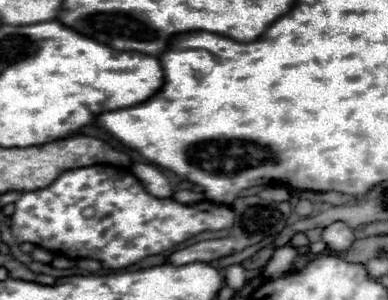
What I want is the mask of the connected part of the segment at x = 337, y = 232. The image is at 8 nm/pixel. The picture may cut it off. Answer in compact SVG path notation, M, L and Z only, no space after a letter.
M332 223L324 229L322 239L328 243L328 249L332 251L344 251L354 243L354 233L346 223Z

